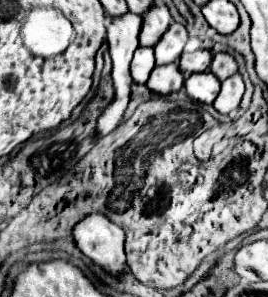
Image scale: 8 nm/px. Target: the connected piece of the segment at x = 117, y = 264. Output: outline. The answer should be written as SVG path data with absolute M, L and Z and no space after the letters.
M98 213L84 217L74 227L74 241L78 249L108 275L120 277L128 271L124 233L108 217L102 217Z

